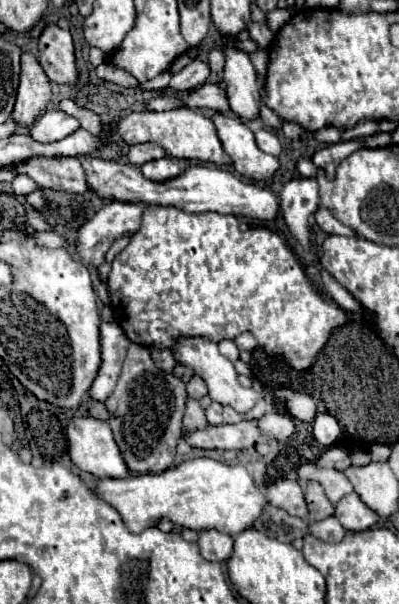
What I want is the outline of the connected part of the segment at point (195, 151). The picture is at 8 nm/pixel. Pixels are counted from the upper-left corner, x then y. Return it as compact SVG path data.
M173 109L165 113L153 113L153 111L141 111L141 113L131 113L121 119L117 133L127 145L135 143L157 143L161 145L169 157L177 159L199 159L199 161L209 161L215 165L227 165L231 163L231 157L223 151L221 141L217 137L213 121L203 115L201 111L193 109Z

